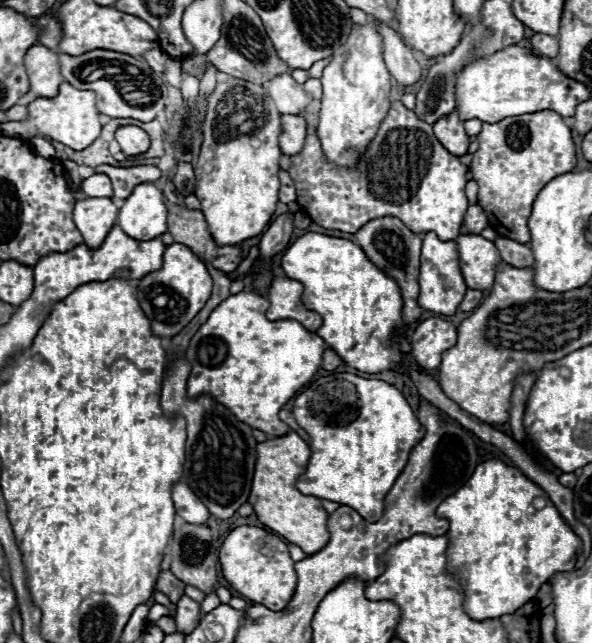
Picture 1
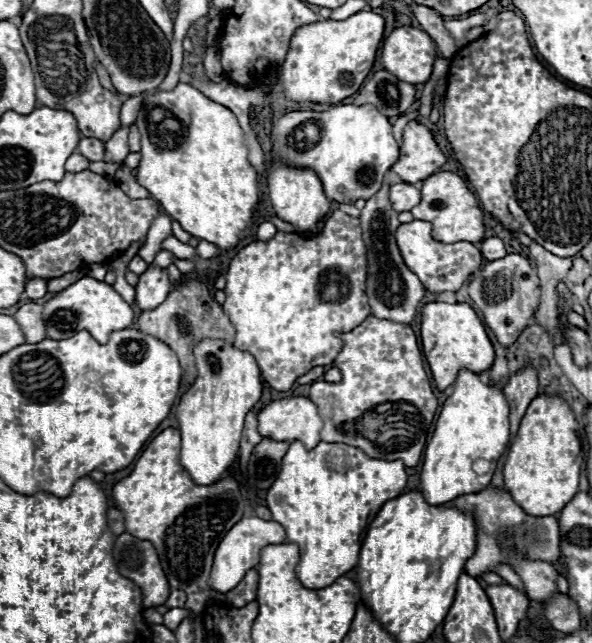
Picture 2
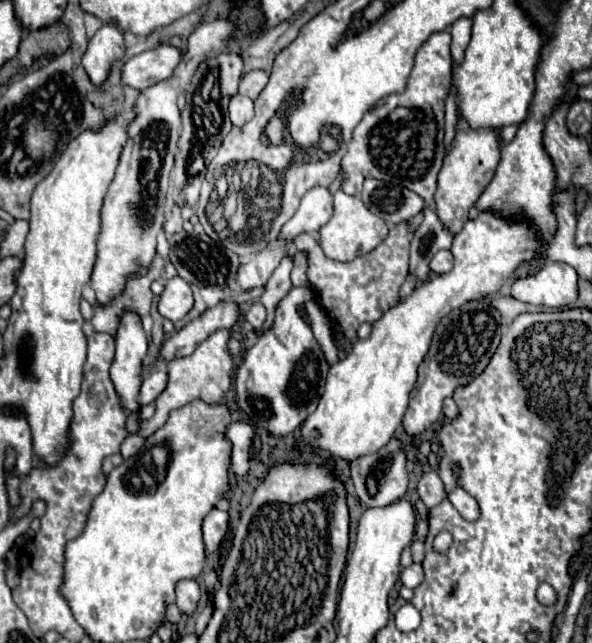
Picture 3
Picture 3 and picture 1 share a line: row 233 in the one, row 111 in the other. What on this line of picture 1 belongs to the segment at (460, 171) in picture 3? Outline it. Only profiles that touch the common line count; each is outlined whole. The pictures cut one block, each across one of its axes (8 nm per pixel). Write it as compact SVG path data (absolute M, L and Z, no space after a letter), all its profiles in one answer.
M458 110L436 120L434 122L434 134L448 152L452 152L456 156L462 156L468 152L470 138L464 132L464 122L458 118Z

